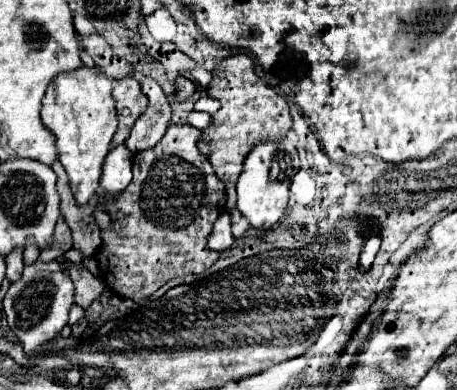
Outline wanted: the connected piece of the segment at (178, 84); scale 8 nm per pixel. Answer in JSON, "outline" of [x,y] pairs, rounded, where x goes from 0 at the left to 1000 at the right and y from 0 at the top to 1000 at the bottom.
{"outline":[[[387,197],[387,208],[383,208],[383,228],[387,228],[387,249],[392,249],[392,259],[409,259],[409,254],[418,254],[422,238],[427,238],[427,218],[422,218],[422,208],[414,208],[414,203],[405,203],[405,197]]]}

